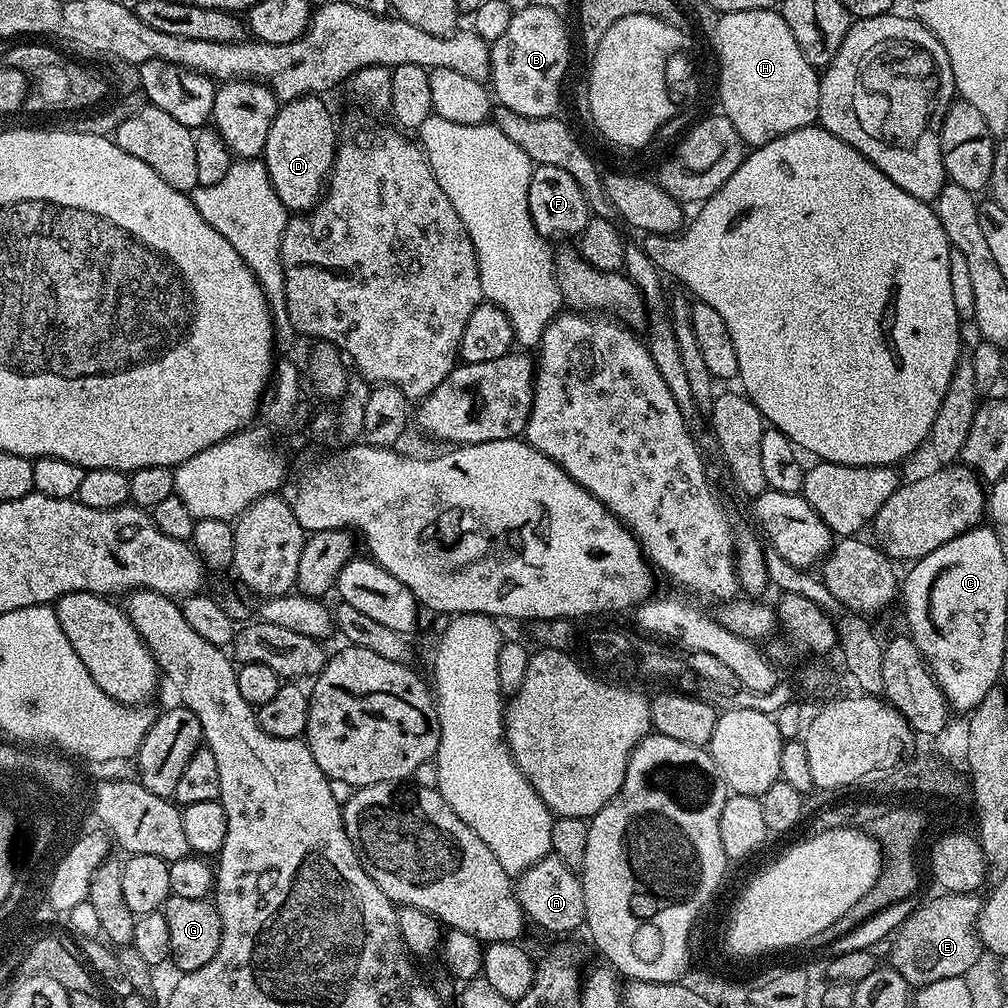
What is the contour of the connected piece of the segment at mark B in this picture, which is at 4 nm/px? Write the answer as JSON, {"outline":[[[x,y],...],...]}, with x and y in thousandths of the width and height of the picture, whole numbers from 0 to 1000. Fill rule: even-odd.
{"outline":[[[532,5],[509,11],[506,26],[498,38],[486,44],[486,87],[495,106],[505,107],[522,117],[542,118],[553,114],[556,86],[560,83],[563,55],[567,52],[560,20],[559,15],[542,6]]]}

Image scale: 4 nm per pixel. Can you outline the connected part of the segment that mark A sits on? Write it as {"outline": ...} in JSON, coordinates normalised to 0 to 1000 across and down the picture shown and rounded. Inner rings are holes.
{"outline":[[[550,847],[540,849],[530,859],[517,865],[511,878],[512,890],[525,914],[530,913],[544,925],[567,925],[570,921],[580,920],[579,878],[576,870],[560,858],[558,851]]]}

